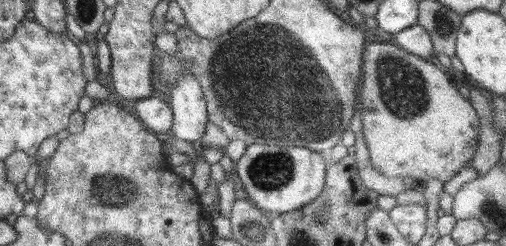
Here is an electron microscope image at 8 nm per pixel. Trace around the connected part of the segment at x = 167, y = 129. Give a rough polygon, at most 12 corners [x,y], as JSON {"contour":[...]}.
{"contour":[[162,97],[134,101],[133,113],[159,136],[169,136],[173,110]]}

